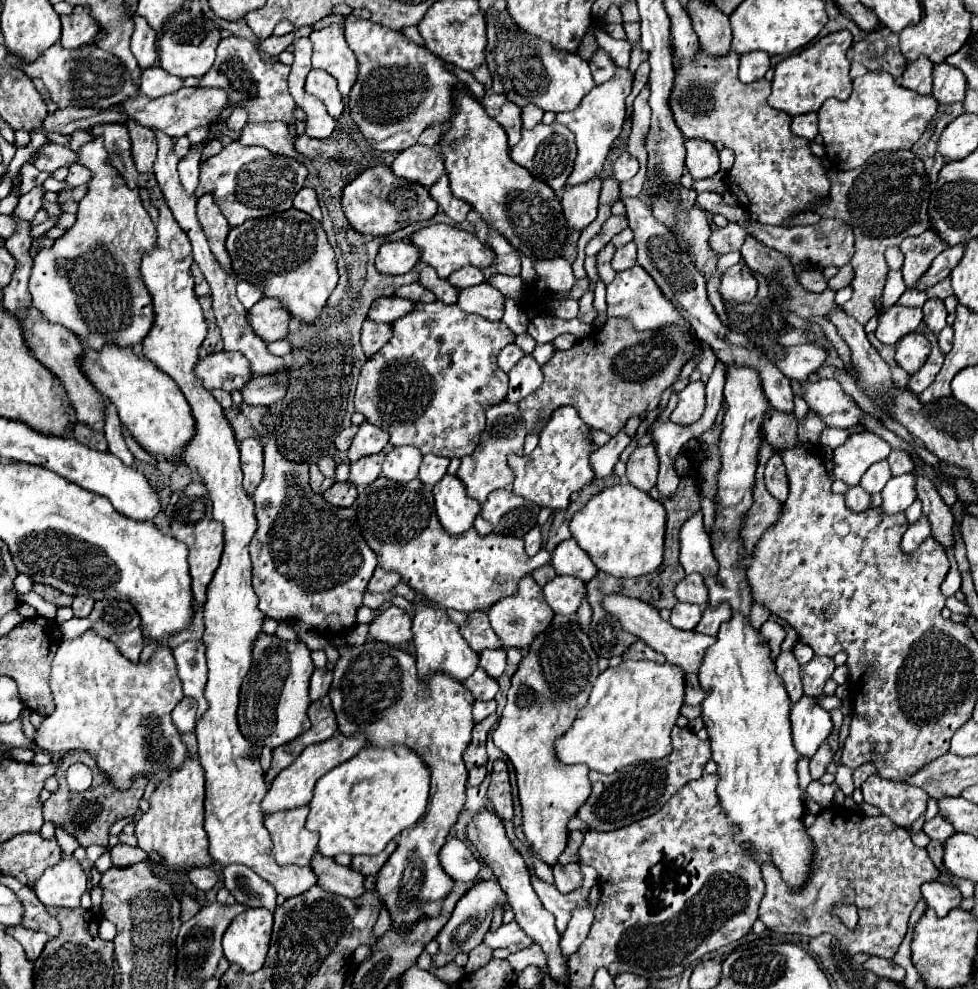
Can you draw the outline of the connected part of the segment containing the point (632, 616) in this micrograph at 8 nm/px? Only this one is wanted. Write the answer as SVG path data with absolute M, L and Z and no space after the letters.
M608 595L604 599L604 609L612 615L616 615L622 623L622 627L636 635L638 639L642 639L646 645L650 645L652 649L660 651L668 663L672 665L678 665L684 669L686 673L686 705L700 705L706 697L706 691L700 687L698 683L698 669L700 669L700 663L704 659L704 653L706 649L716 641L714 637L708 637L708 635L700 635L696 631L682 631L682 629L676 629L672 627L668 621L664 621L660 615L658 615L658 609L652 609L652 605L646 605L644 601L636 601L632 597L622 597L622 595Z

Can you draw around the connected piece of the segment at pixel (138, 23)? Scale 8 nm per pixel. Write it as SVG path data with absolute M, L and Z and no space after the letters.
M134 15L134 33L130 39L130 49L140 65L140 69L148 69L154 65L158 51L156 51L156 31L148 27L144 17Z

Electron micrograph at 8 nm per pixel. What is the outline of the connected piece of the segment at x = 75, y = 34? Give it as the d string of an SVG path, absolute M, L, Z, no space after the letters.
M84 5L74 7L74 13L70 17L62 15L60 19L62 19L60 43L68 49L76 49L76 47L92 41L100 29L98 21L94 21L88 7L84 7Z

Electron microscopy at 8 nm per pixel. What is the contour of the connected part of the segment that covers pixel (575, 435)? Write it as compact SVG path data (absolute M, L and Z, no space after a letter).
M556 409L540 433L538 447L530 455L508 455L508 465L516 475L512 491L540 507L548 507L554 511L566 509L570 503L570 495L594 481L594 471L588 459L592 449L590 427L578 417L576 409Z

